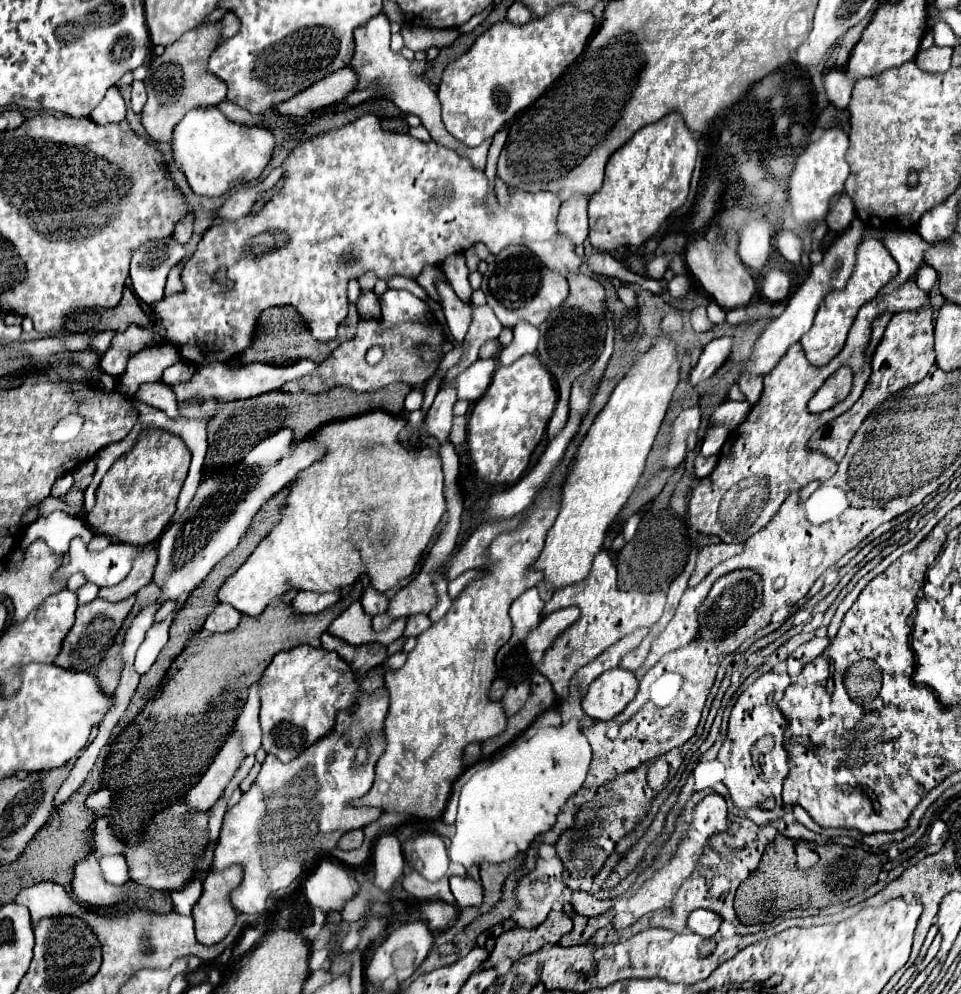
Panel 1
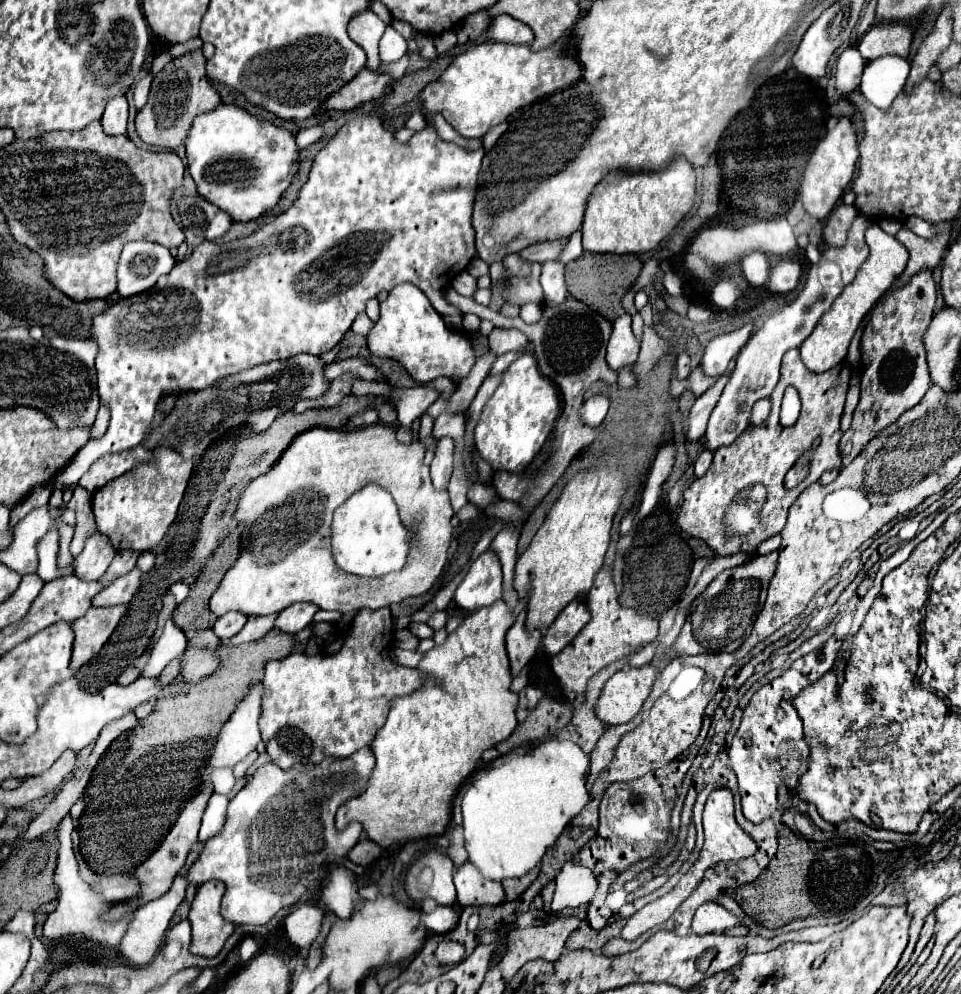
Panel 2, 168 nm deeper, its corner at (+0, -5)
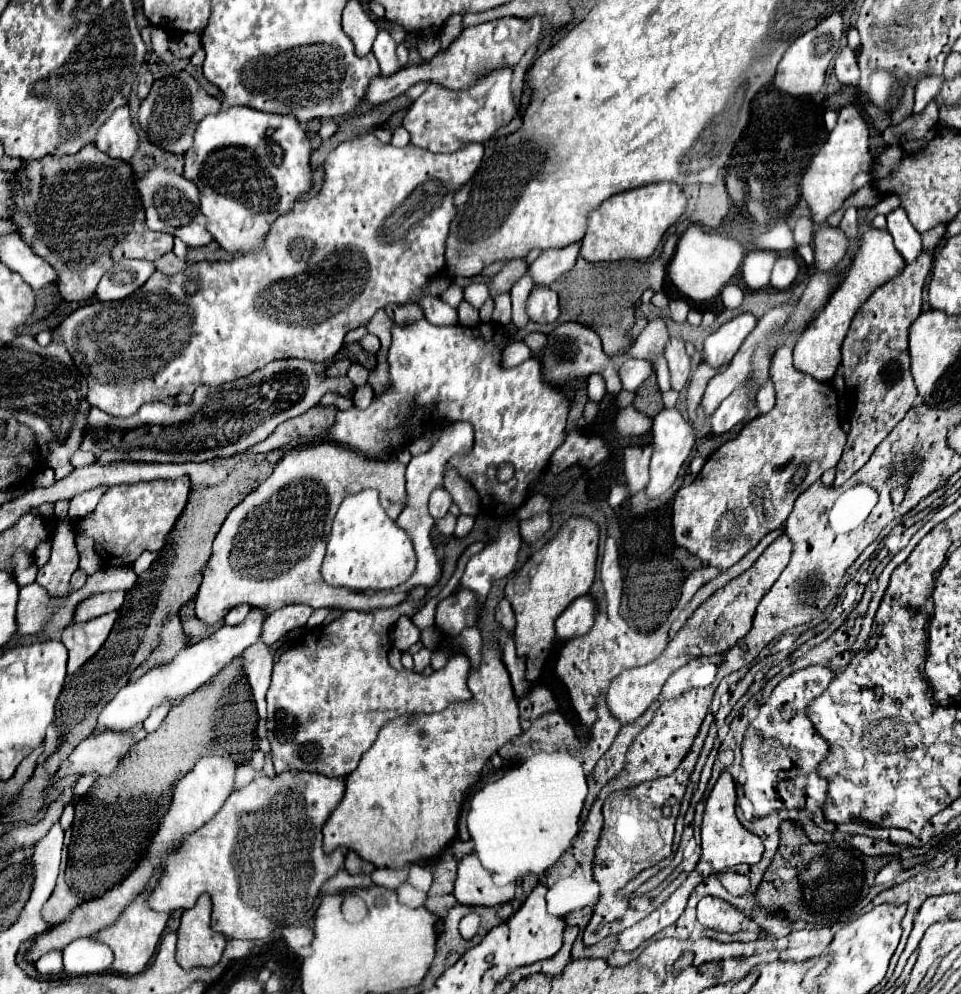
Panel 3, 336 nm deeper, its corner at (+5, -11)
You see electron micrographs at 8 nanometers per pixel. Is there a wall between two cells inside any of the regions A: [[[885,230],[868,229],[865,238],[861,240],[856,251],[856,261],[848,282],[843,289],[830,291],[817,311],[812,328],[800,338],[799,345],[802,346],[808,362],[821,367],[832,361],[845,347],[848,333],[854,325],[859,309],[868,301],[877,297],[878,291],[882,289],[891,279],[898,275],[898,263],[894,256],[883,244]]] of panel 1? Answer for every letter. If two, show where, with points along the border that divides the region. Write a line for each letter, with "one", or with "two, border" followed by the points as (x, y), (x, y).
A: one

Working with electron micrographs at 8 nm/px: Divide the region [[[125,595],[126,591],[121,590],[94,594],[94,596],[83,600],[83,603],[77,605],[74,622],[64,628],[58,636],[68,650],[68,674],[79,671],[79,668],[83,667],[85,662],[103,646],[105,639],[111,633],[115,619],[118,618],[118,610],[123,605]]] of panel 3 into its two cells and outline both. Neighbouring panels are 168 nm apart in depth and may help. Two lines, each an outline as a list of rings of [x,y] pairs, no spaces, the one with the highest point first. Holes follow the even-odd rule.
[[[113,591],[101,594],[94,594],[83,600],[75,609],[76,622],[87,622],[111,611],[118,611],[123,605],[126,591]]]
[[[111,611],[87,622],[72,622],[58,638],[68,650],[68,674],[74,674],[85,665],[109,637],[118,618],[118,611]]]

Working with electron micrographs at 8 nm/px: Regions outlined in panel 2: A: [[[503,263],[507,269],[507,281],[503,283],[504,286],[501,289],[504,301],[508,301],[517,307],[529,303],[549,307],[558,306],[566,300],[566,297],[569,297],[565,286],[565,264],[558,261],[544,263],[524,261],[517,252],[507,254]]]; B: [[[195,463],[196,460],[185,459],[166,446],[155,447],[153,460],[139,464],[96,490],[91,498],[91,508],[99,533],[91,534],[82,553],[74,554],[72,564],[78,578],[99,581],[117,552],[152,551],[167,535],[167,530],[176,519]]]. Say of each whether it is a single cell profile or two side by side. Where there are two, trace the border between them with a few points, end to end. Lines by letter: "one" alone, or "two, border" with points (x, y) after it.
A: two, border (542, 263), (538, 281), (543, 293), (543, 304)
B: two, border (98, 533), (102, 533), (117, 551)

